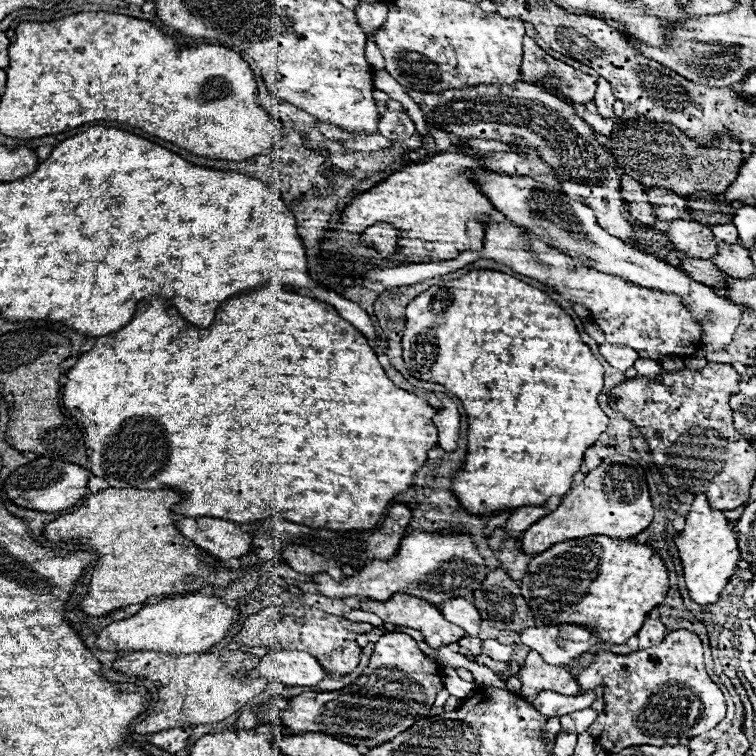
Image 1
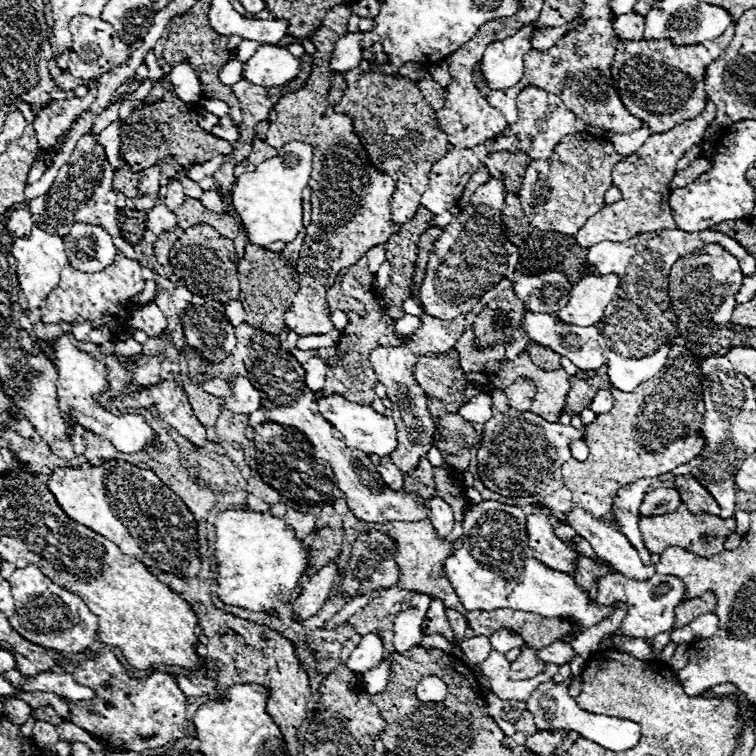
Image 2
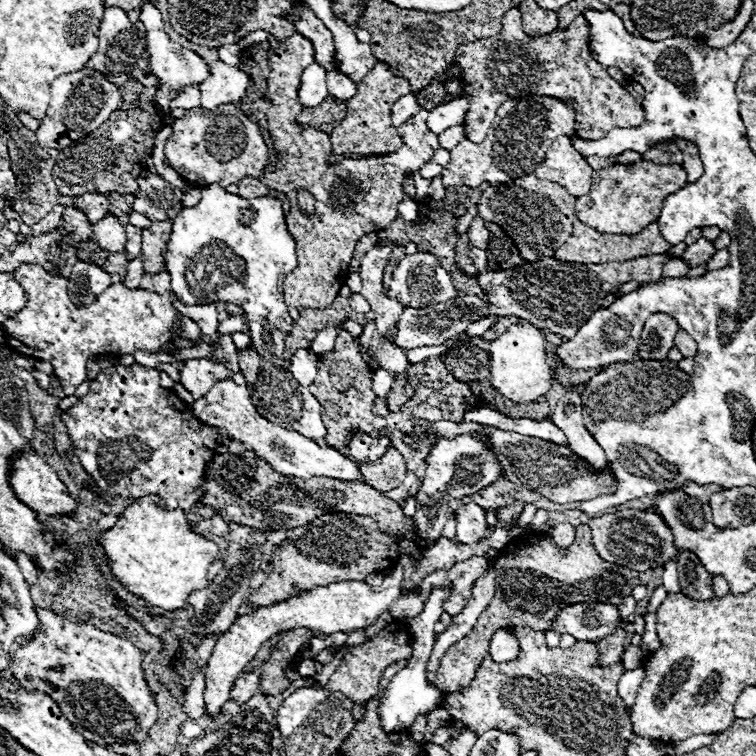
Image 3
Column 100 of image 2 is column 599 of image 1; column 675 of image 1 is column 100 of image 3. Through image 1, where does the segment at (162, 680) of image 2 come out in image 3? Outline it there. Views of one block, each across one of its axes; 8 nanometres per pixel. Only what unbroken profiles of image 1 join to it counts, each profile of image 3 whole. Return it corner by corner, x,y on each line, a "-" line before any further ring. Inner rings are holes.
36,608
36,614
40,618
42,630
36,634
36,638
28,644
24,644
16,656
12,658
10,670
14,674
14,678
18,678
22,688
28,690
40,690
48,696
52,696
64,716
74,724
74,726
82,726
90,732
94,732
96,736
104,738
102,744
132,744
132,742
142,742
148,738
148,730
156,724
158,720
158,706
156,700
144,680
144,672
142,672
142,654
140,650
124,640
118,638
114,634
102,632
90,624
74,624
70,620
64,620
60,616
56,616
50,610
44,608

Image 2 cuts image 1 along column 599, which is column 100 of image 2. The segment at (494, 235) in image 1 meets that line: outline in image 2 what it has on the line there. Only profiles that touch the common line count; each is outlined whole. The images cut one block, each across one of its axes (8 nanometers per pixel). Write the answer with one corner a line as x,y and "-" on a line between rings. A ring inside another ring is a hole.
120,252
116,254
114,262
108,268
104,268
102,272
86,274
72,266
64,266
58,286
48,294
48,298
40,306
42,322
58,322
58,320
78,322
80,318
84,318
84,320
90,320
94,328
110,326
114,336
124,332
124,324
126,324
126,316
128,316
124,300
130,300
136,292
140,292
144,288
144,278
142,278
140,270
142,270
142,266
138,262
126,258

